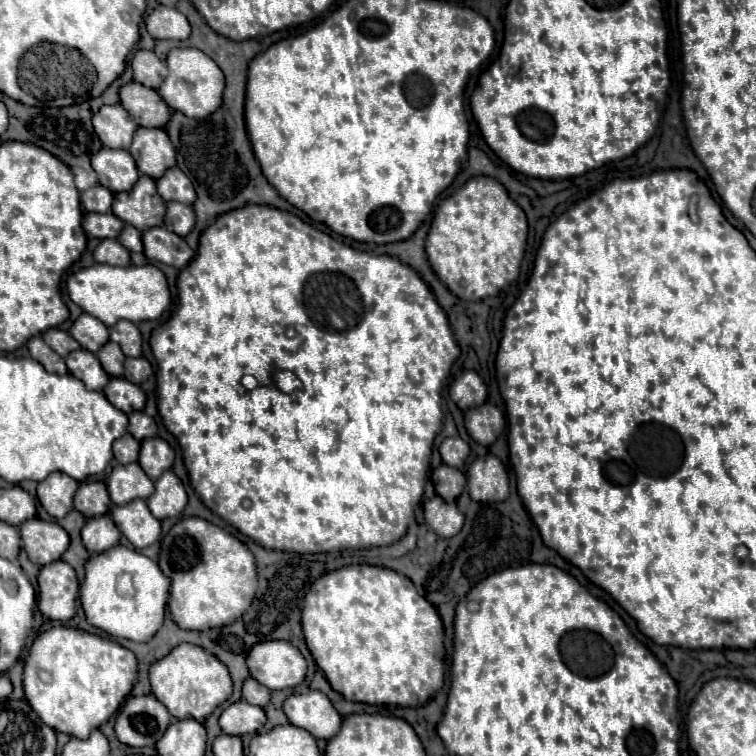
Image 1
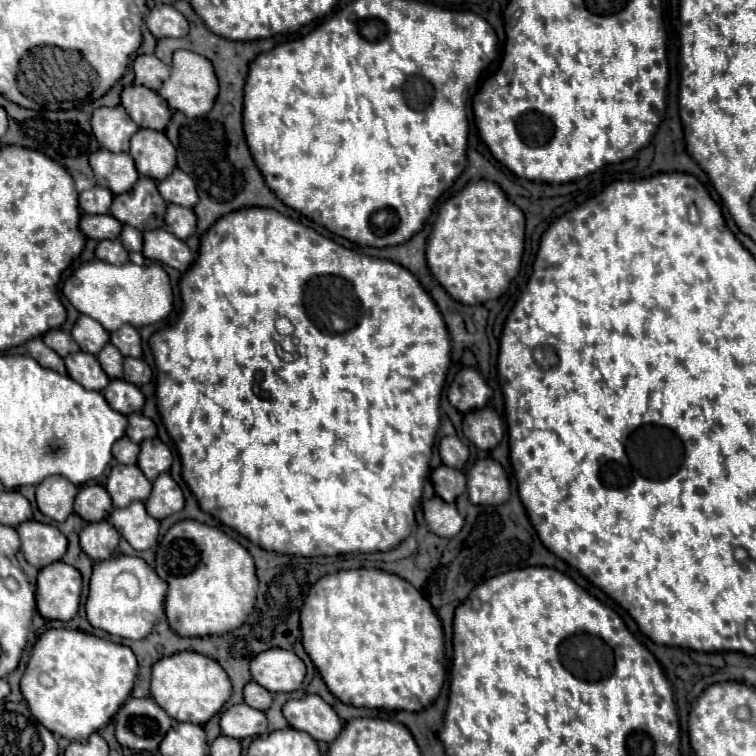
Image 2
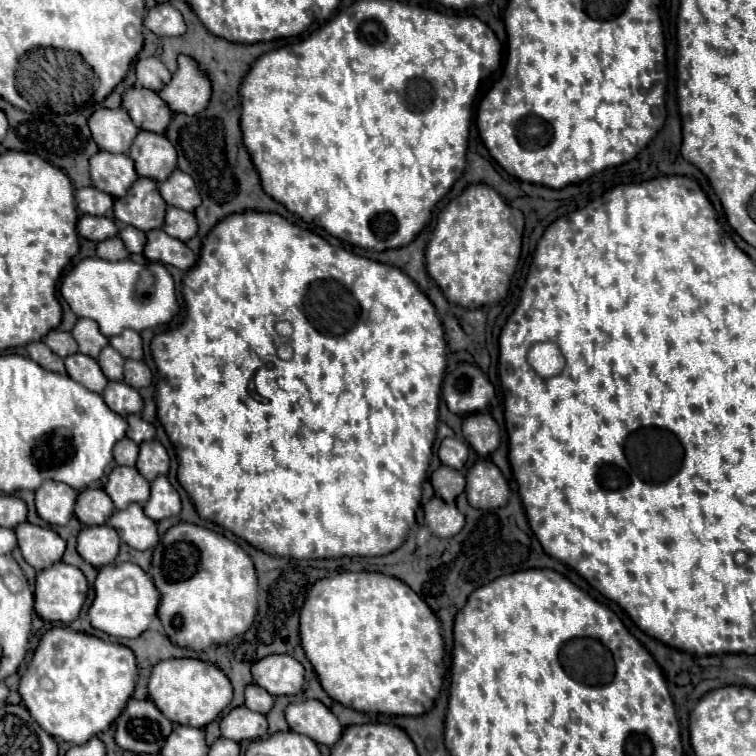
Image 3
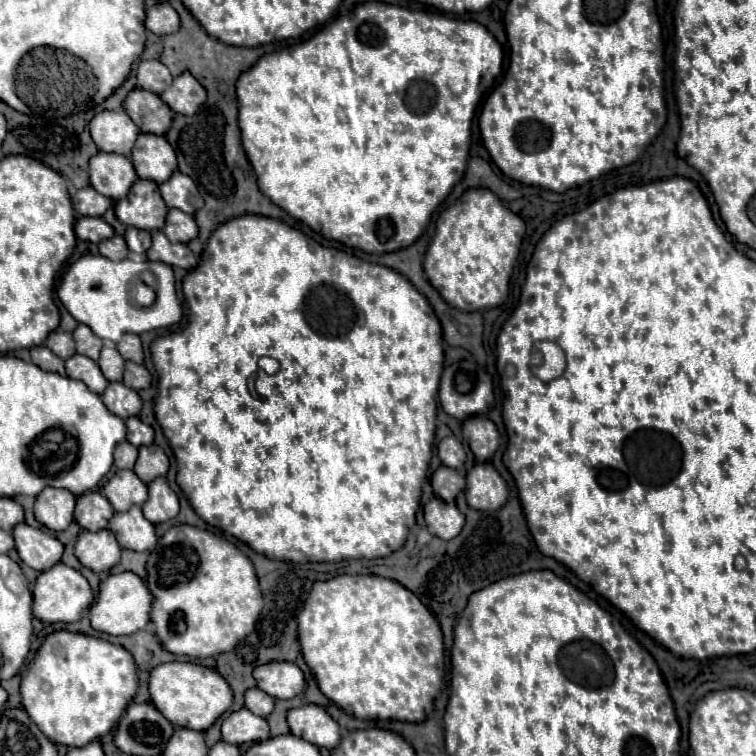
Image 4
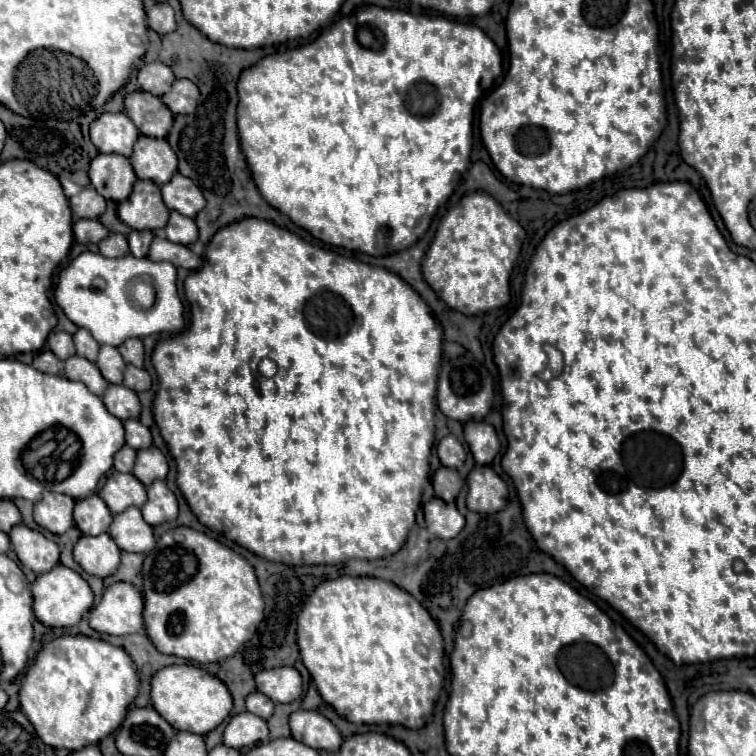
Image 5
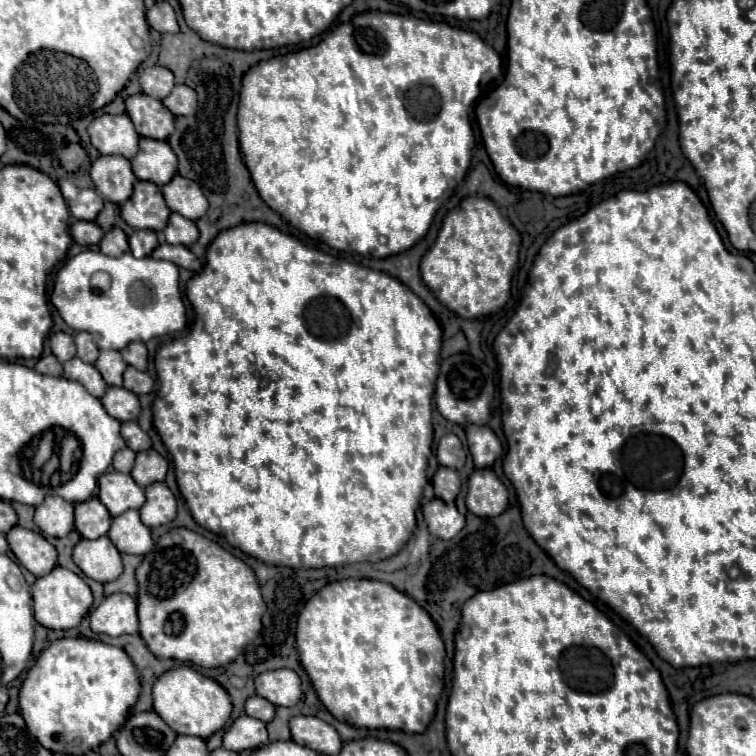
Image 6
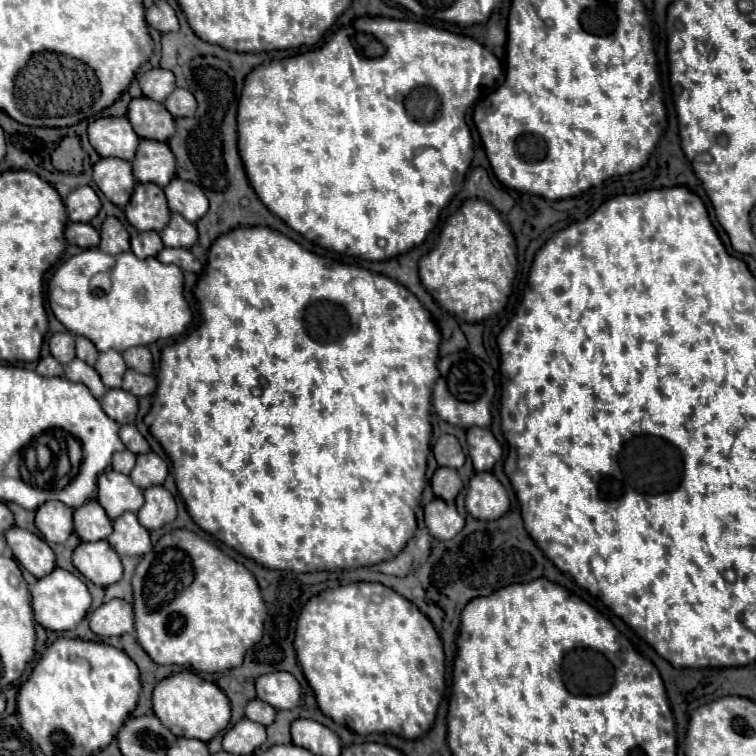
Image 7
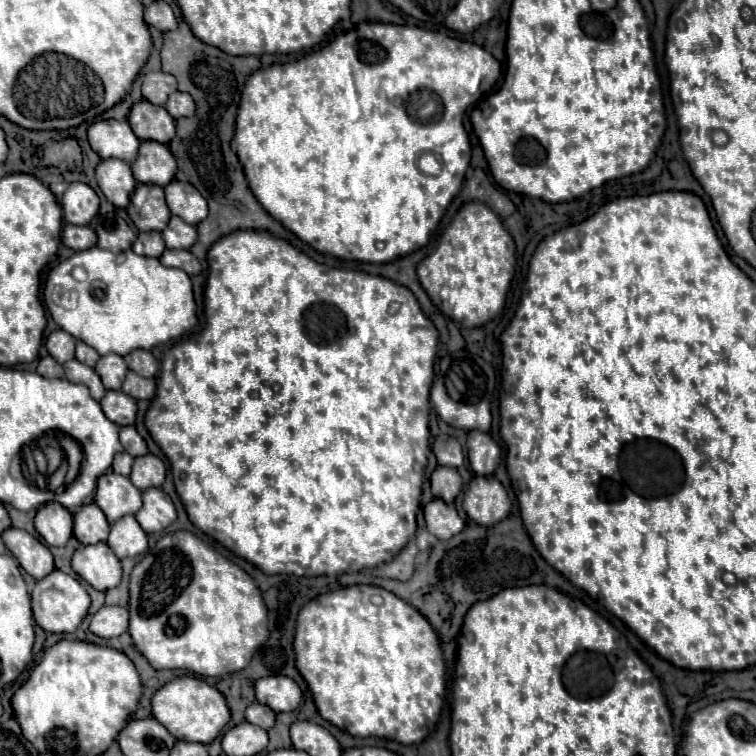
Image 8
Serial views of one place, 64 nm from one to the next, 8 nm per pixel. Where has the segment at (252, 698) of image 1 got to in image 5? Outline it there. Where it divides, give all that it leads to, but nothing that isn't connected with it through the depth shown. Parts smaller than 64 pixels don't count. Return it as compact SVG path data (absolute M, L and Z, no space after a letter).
M252 692L246 696L246 710L268 720L274 712L274 702L270 702L270 698L266 698L262 692Z

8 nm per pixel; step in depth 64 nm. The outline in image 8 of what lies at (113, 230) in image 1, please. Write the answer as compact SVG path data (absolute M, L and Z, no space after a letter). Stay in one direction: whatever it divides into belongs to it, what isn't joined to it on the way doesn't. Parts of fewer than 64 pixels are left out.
M64 224L62 230L62 244L74 250L88 250L98 242L98 236L88 226L70 226Z

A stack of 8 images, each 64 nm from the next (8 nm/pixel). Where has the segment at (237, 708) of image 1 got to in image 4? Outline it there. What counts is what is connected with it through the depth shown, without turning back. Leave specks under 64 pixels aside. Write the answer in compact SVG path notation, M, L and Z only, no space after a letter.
M246 708L232 712L222 722L222 740L224 742L244 744L244 742L262 742L266 738L270 738L268 722L262 716L256 716Z

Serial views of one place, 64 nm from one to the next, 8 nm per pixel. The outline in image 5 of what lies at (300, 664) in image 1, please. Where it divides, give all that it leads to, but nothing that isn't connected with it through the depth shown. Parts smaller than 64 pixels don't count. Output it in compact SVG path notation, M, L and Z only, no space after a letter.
M294 666L260 670L256 674L256 688L272 702L292 702L302 694L302 676Z

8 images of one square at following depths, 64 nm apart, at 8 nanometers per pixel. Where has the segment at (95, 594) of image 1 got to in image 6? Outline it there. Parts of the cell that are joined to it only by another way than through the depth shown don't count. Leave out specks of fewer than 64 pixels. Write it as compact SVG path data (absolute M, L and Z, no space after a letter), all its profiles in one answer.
M118 592L102 600L98 608L90 612L90 628L96 634L122 636L138 634L138 602L134 596Z

